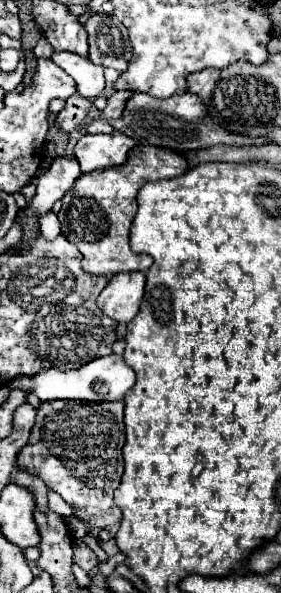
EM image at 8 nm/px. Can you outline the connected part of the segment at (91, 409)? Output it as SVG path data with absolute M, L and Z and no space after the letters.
M49 401L37 407L31 437L19 451L17 465L37 473L49 489L73 507L77 519L107 529L123 519L121 509L113 503L113 491L123 477L123 443L123 401Z

